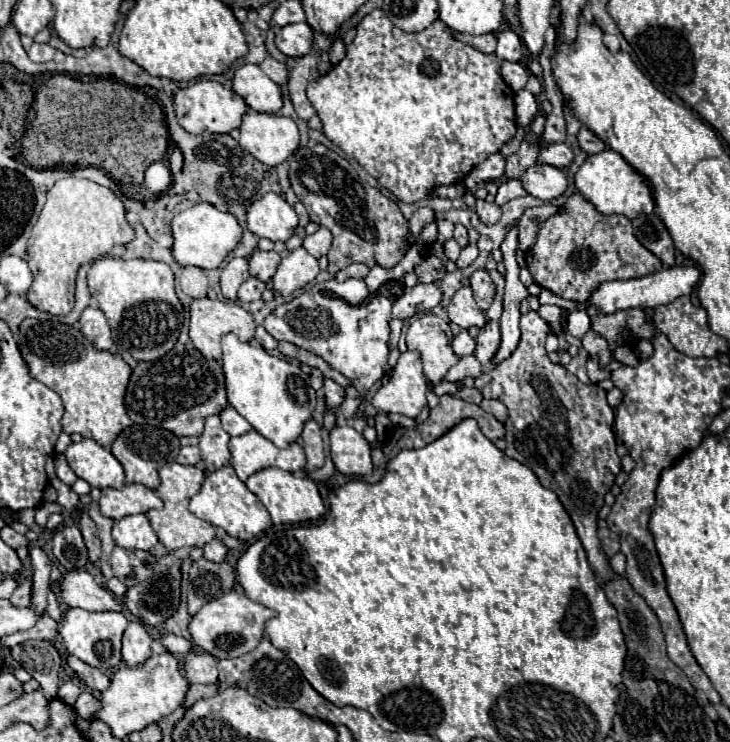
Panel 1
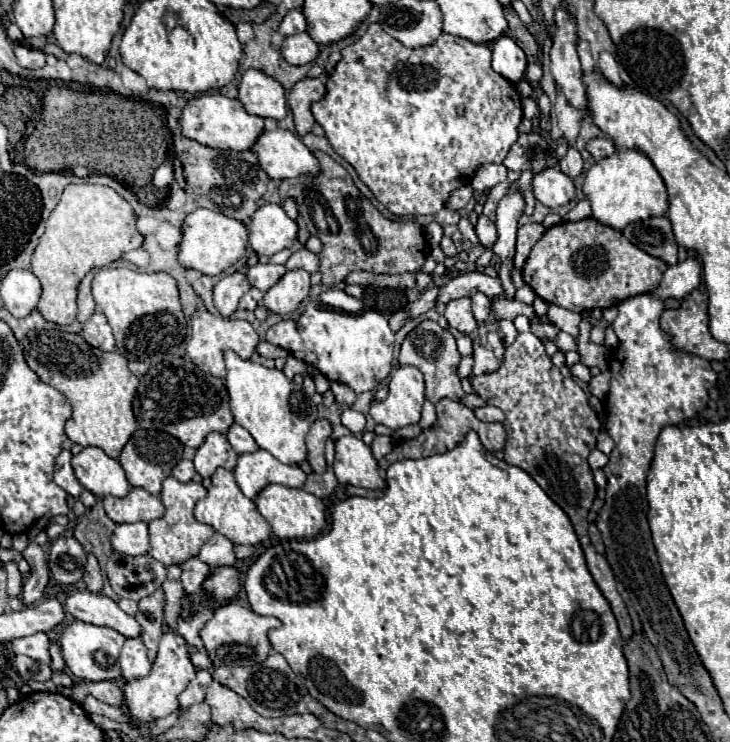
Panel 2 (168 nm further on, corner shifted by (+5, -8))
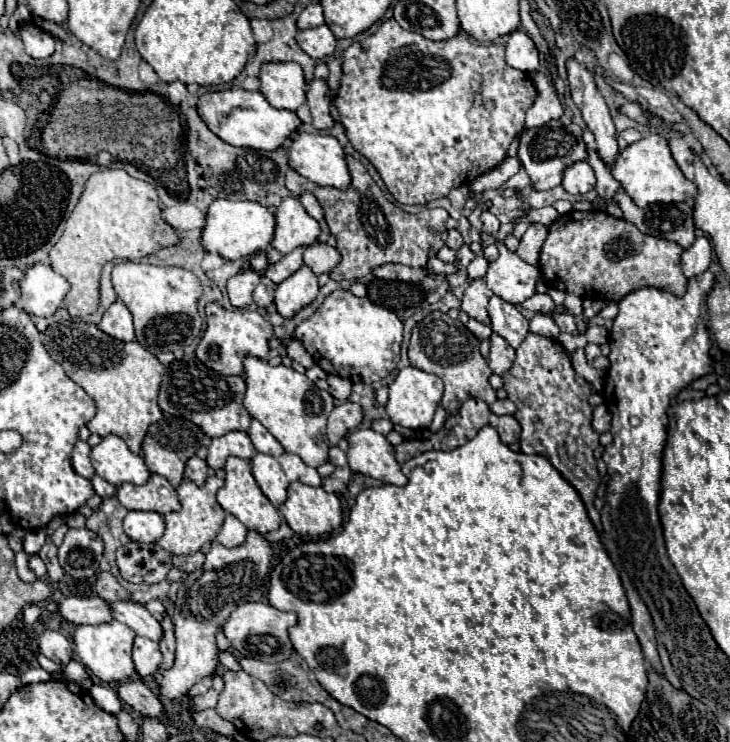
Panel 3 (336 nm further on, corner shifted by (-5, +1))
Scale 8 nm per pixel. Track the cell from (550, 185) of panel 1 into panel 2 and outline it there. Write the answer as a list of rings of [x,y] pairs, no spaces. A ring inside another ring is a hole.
[[[548,167],[536,173],[532,179],[532,189],[534,189],[536,201],[546,205],[548,209],[556,209],[574,199],[572,179],[556,167]]]

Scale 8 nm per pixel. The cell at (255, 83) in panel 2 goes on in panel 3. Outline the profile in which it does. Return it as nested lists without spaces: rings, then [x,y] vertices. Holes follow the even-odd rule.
[[[270,62],[260,70],[260,92],[274,108],[298,110],[306,102],[306,82],[300,64]]]

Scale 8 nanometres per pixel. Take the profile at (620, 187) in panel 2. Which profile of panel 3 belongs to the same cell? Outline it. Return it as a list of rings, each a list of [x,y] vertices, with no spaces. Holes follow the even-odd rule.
[[[650,132],[642,140],[622,150],[614,168],[610,168],[610,172],[640,208],[654,202],[686,202],[698,194],[696,184],[682,174],[680,166],[672,158],[666,136],[658,132]]]

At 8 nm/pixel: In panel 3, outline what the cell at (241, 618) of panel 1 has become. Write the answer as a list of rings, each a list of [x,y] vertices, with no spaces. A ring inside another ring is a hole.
[[[246,602],[238,606],[230,620],[224,624],[224,634],[232,642],[232,648],[246,658],[256,658],[262,662],[282,662],[294,654],[294,646],[288,638],[288,628],[298,622],[294,612],[280,612],[268,602]]]

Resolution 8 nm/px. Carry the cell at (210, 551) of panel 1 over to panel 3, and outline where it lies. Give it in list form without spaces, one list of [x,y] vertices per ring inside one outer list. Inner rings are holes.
[[[226,514],[224,526],[222,526],[222,530],[220,530],[220,534],[218,534],[216,540],[220,544],[226,544],[228,548],[234,548],[234,546],[242,544],[242,540],[246,540],[246,532],[248,532],[248,528],[236,516]]]

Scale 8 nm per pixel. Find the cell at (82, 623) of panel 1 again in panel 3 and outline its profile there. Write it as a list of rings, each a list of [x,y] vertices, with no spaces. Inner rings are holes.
[[[116,620],[98,626],[78,626],[74,632],[76,654],[80,662],[86,668],[90,668],[90,672],[98,676],[102,682],[126,682],[134,674],[134,662],[132,662],[134,636],[136,634],[126,624]]]

